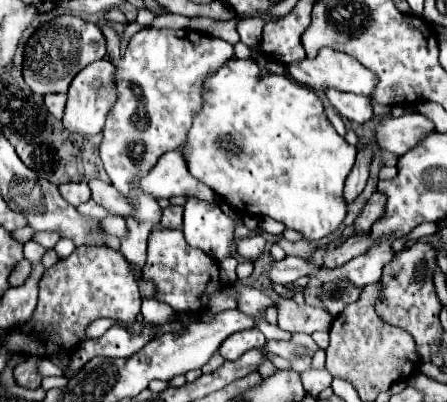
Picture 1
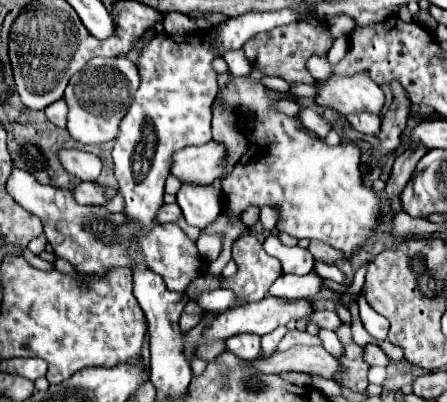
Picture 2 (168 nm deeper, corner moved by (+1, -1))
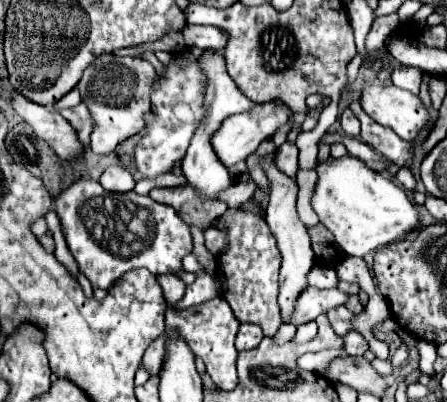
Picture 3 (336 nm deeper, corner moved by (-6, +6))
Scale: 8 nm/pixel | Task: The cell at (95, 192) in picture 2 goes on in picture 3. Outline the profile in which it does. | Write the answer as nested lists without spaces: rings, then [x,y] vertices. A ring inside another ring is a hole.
[[[109,166],[109,168],[101,174],[99,184],[101,184],[107,192],[129,192],[129,190],[133,190],[135,180],[133,180],[133,176],[131,176],[127,170],[123,170],[121,166]]]

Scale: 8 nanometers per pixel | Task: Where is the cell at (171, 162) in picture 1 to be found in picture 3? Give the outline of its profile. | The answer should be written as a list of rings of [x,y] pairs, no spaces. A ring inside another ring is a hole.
[[[279,102],[257,104],[251,112],[233,114],[227,120],[223,120],[221,128],[211,136],[213,150],[215,150],[217,158],[223,162],[223,166],[227,166],[227,168],[235,166],[237,162],[245,162],[249,158],[249,154],[253,154],[265,138],[271,138],[275,134],[275,130],[287,122],[287,118],[289,118],[289,110],[283,108]]]

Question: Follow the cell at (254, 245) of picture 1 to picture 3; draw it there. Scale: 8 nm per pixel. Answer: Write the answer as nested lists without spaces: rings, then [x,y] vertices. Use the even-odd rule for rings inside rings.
[[[231,212],[223,214],[227,224],[227,238],[229,248],[219,256],[219,274],[223,282],[223,298],[233,308],[233,314],[239,322],[253,322],[259,324],[265,336],[275,336],[281,326],[281,314],[277,304],[277,290],[279,290],[279,268],[281,268],[281,252],[277,250],[275,238],[267,228],[267,222],[253,214],[253,212]]]

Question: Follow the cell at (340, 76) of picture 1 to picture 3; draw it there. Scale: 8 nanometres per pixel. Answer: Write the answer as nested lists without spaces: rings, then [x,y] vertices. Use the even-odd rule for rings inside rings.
[[[365,86],[363,88],[363,94],[361,94],[361,108],[371,116],[375,118],[379,124],[383,126],[389,126],[391,130],[395,130],[399,134],[399,138],[403,140],[415,140],[417,132],[425,126],[427,118],[429,118],[429,112],[427,108],[421,104],[419,96],[407,92],[407,90],[401,90],[397,86]]]

